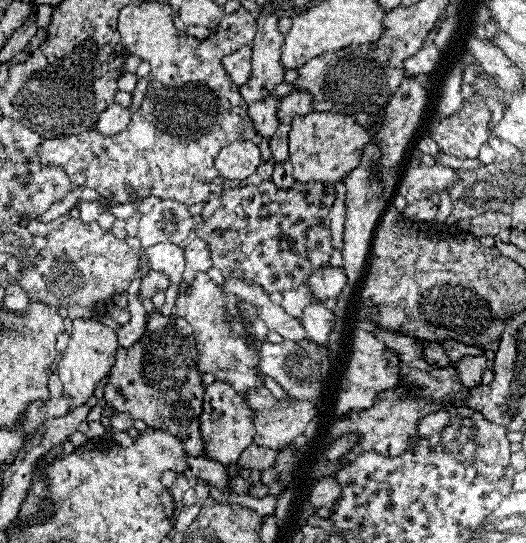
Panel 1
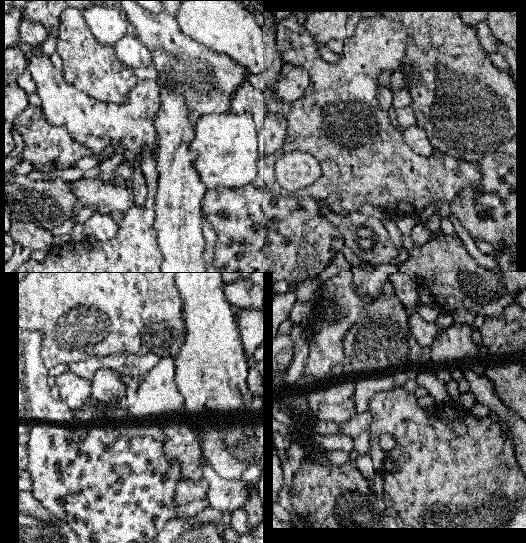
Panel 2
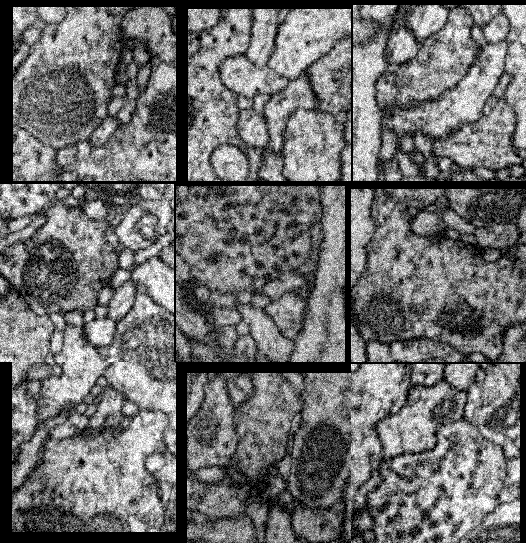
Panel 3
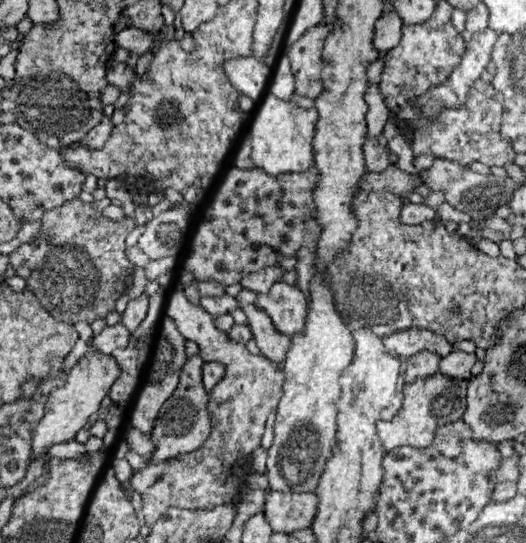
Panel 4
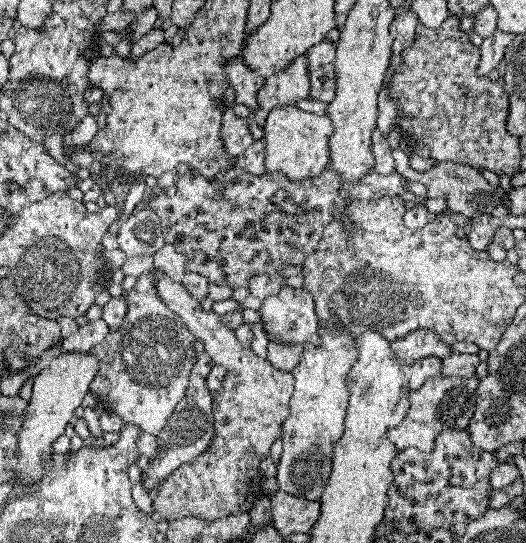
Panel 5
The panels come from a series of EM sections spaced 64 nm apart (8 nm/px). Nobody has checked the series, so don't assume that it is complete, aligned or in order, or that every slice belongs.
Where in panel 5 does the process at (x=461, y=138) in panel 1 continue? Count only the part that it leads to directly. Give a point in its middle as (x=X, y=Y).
(x=451, y=115)

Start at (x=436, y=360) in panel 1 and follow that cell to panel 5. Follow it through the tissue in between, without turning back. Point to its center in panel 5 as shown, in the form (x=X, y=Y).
(x=431, y=366)

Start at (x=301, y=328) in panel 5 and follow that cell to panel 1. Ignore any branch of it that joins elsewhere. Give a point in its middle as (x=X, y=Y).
(x=319, y=322)

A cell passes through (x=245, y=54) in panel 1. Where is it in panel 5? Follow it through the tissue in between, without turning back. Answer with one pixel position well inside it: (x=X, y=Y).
(x=244, y=81)

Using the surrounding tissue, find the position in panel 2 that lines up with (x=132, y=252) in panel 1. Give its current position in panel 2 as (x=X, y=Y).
(x=396, y=270)

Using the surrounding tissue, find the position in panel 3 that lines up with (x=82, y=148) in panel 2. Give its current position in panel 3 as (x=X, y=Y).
(x=449, y=145)

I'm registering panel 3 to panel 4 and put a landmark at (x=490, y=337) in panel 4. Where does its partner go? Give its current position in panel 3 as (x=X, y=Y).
(x=496, y=346)

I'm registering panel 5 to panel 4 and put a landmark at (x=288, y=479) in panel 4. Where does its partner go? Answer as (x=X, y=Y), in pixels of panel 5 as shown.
(x=298, y=483)

